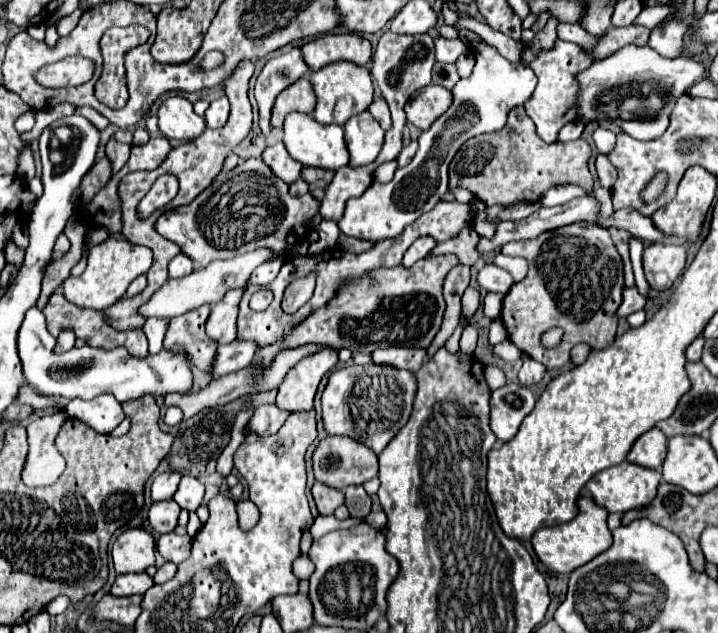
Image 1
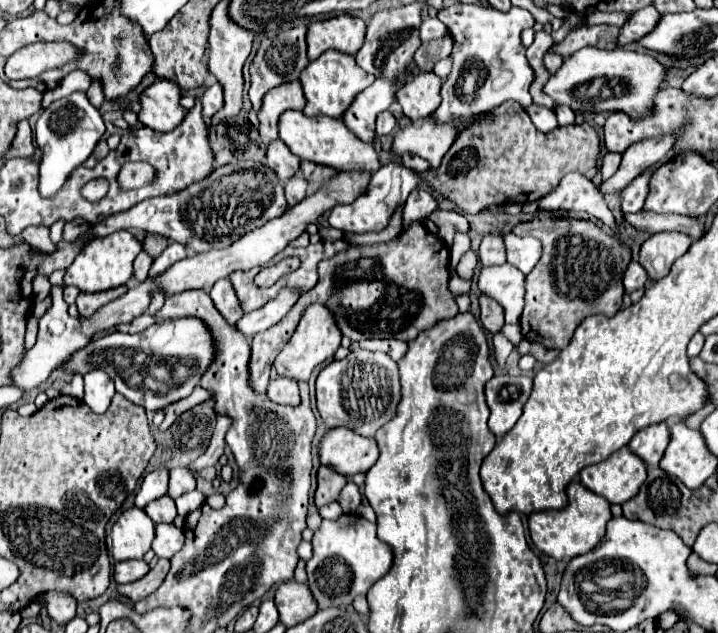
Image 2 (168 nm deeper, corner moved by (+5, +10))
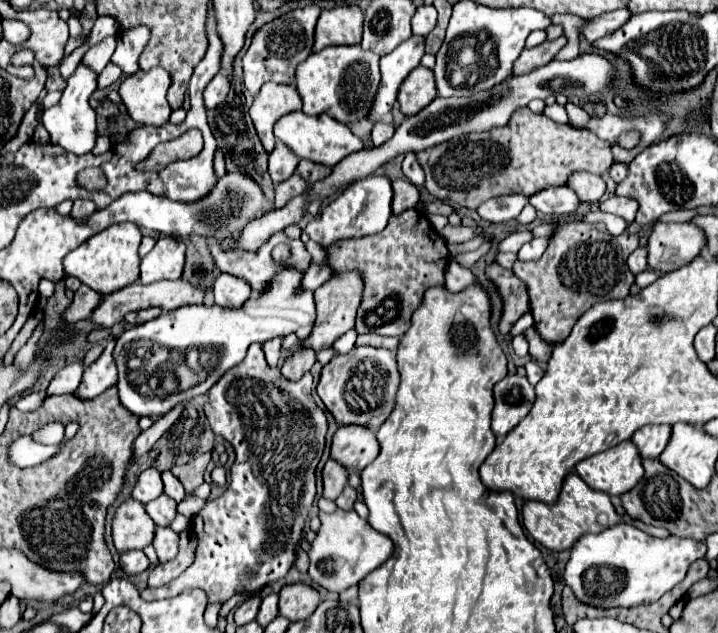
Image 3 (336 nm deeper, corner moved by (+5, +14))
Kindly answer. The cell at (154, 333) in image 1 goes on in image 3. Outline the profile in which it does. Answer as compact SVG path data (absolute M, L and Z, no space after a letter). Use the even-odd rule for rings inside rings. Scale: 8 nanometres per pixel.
M161 236L155 248L141 260L141 284L151 284L157 280L177 280L181 278L185 262L185 244L173 236Z

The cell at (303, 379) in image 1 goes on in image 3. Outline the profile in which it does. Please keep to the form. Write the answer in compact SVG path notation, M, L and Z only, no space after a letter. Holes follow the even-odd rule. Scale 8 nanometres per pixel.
M345 272L345 274L337 274L331 276L321 288L315 290L315 304L317 304L317 320L313 324L313 332L309 334L309 340L299 340L297 346L287 350L287 358L293 356L293 352L297 352L297 348L313 348L315 352L321 352L323 348L331 346L333 340L337 340L339 336L343 336L347 330L353 328L355 324L355 314L357 314L357 306L361 302L361 290L363 290L363 282L359 278L357 272Z

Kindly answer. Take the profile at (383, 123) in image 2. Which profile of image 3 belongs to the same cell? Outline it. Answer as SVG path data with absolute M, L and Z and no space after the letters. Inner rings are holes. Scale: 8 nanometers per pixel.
M375 124L373 126L373 132L371 132L371 138L373 138L373 144L375 146L381 146L385 140L389 140L395 132L395 126L393 124Z

